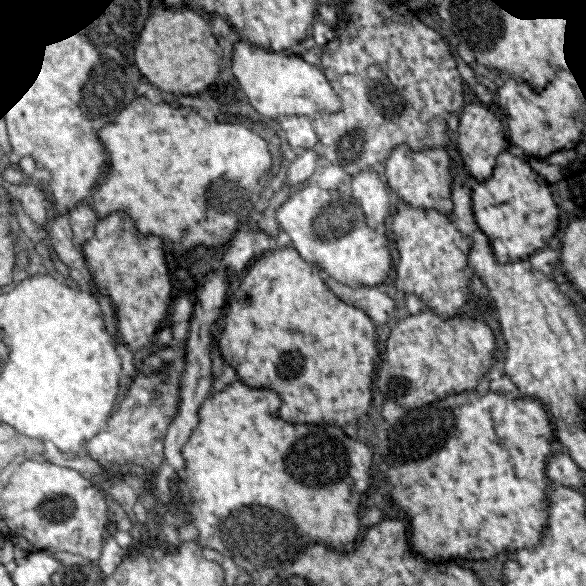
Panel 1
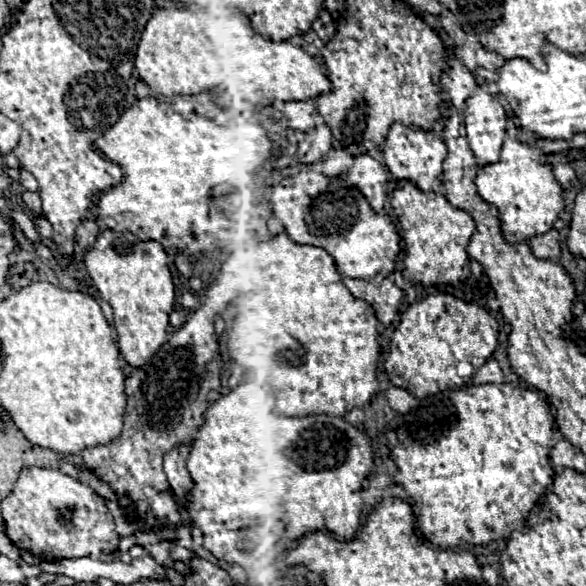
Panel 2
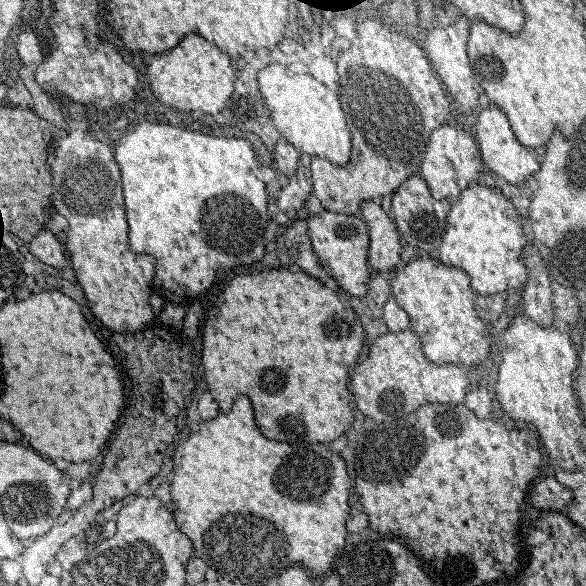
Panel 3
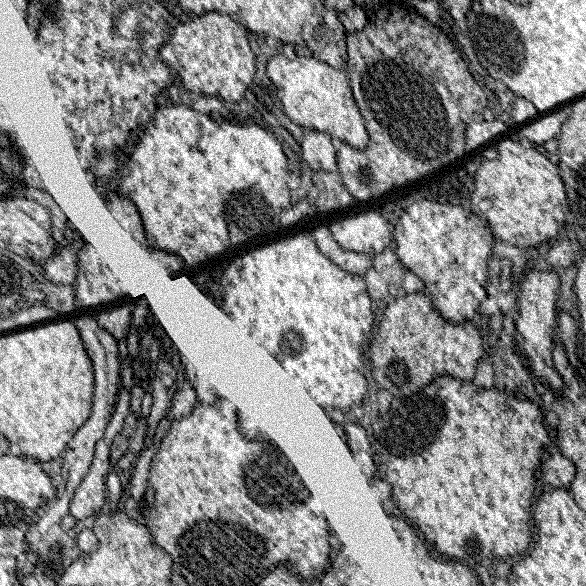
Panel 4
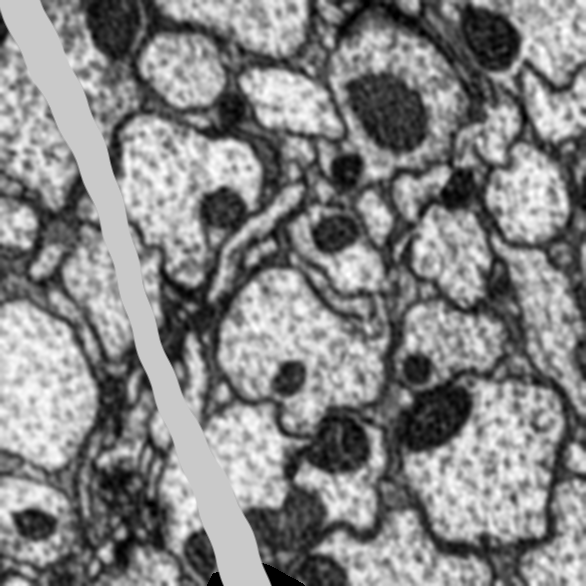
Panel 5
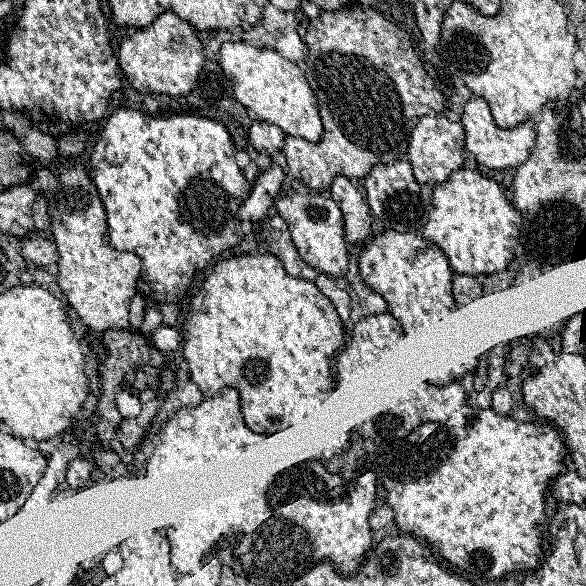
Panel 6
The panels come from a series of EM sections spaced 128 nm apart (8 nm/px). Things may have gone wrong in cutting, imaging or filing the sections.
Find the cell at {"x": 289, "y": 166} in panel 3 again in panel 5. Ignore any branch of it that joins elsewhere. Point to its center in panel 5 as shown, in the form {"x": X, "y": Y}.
{"x": 295, "y": 149}

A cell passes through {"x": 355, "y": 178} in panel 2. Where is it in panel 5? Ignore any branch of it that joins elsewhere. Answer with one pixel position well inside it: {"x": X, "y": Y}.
{"x": 372, "y": 208}

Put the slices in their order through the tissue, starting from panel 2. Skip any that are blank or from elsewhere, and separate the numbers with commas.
2, 1, 5, 4, 6, 3

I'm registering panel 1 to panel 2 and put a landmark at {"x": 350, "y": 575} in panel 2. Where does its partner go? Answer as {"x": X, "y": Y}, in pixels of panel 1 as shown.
{"x": 351, "y": 583}

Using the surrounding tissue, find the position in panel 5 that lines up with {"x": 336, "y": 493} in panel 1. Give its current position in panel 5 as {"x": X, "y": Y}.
{"x": 359, "y": 472}

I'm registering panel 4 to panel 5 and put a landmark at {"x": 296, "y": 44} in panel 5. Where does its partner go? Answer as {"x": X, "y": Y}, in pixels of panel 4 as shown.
{"x": 319, "y": 29}

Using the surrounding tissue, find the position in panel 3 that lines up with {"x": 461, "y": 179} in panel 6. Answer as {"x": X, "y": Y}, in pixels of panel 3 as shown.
{"x": 484, "y": 188}

